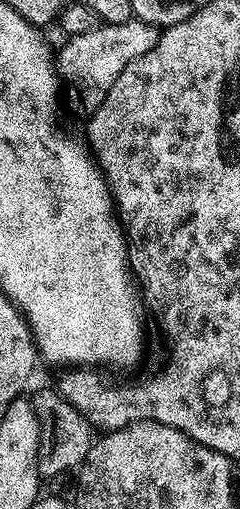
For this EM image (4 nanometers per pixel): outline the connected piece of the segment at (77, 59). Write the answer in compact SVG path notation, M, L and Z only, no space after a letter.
M130 20L119 24L98 24L91 32L72 35L69 43L56 51L60 77L66 83L74 82L79 89L85 90L86 104L89 108L95 108L105 99L107 92L111 92L111 84L119 80L119 72L123 72L131 60L143 56L143 52L151 52L158 37L158 27L147 22Z

